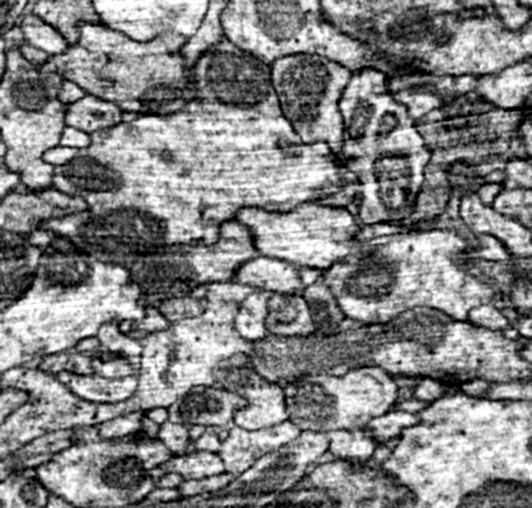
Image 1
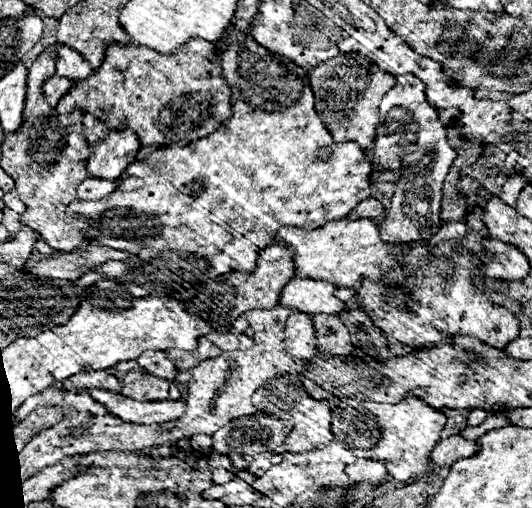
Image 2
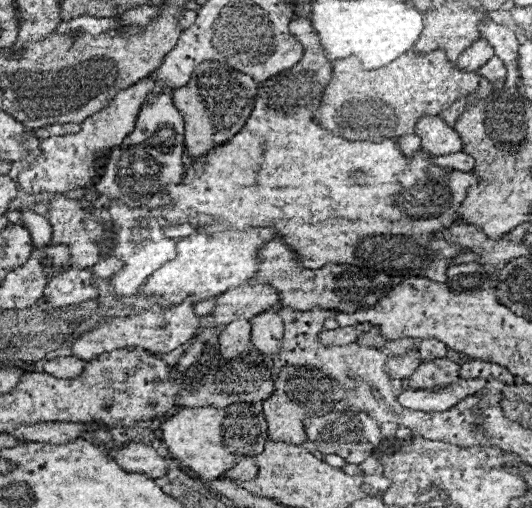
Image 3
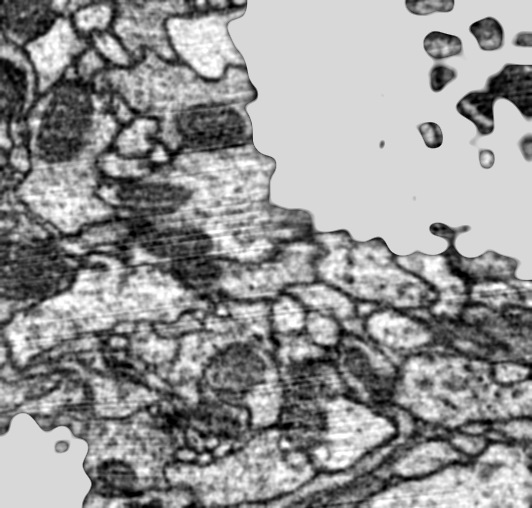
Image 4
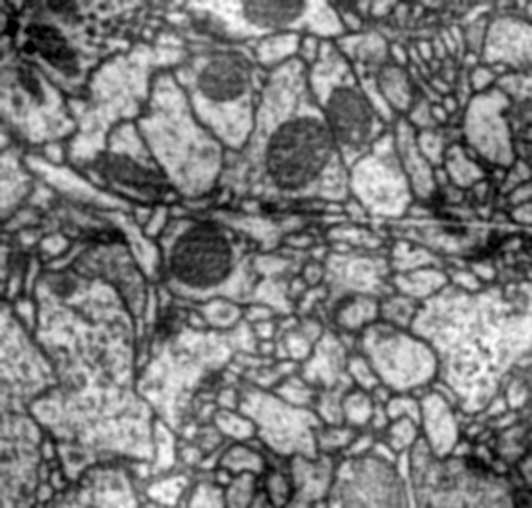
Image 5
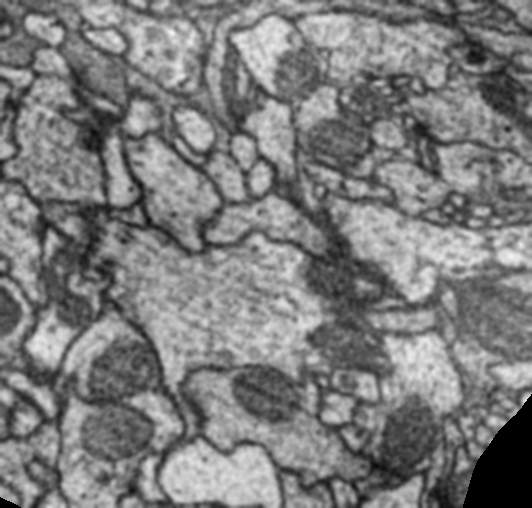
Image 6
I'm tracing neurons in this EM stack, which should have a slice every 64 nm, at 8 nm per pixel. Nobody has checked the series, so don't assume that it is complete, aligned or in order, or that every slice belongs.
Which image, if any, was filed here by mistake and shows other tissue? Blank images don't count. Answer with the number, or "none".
5

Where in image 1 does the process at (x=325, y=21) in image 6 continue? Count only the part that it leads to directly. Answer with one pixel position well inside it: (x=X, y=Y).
(x=240, y=451)

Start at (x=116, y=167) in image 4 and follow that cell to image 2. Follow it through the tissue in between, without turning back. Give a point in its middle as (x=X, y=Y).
(x=92, y=190)

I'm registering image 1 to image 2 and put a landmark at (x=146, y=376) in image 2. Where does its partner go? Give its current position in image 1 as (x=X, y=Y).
(x=105, y=351)

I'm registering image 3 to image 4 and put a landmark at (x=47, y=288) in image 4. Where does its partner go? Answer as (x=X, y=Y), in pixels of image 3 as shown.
(x=517, y=307)

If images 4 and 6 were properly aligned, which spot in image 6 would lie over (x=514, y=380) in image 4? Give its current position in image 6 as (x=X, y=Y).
(x=106, y=33)

